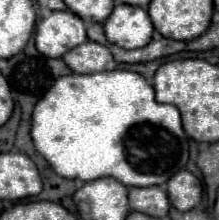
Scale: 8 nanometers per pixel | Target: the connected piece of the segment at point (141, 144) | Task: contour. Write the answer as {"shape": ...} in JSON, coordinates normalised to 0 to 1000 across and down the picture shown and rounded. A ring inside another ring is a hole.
{"shape":[[[575,314],[265,350],[155,486],[137,614],[164,686],[274,805],[301,814],[438,823],[466,805],[521,805],[575,850],[694,850],[749,841],[858,741],[858,623],[831,586],[813,495],[795,495],[795,477],[721,468],[703,450],[703,395],[639,332]]]}

